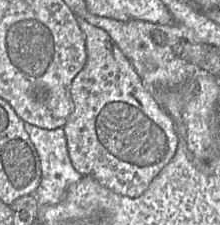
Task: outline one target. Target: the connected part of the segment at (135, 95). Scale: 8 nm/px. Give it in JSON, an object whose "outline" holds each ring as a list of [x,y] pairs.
{"outline":[[[81,17],[76,20],[85,35],[87,58],[83,69],[72,80],[73,110],[63,127],[70,160],[82,176],[93,176],[116,194],[139,197],[175,155],[178,138],[173,121],[109,35]]]}

